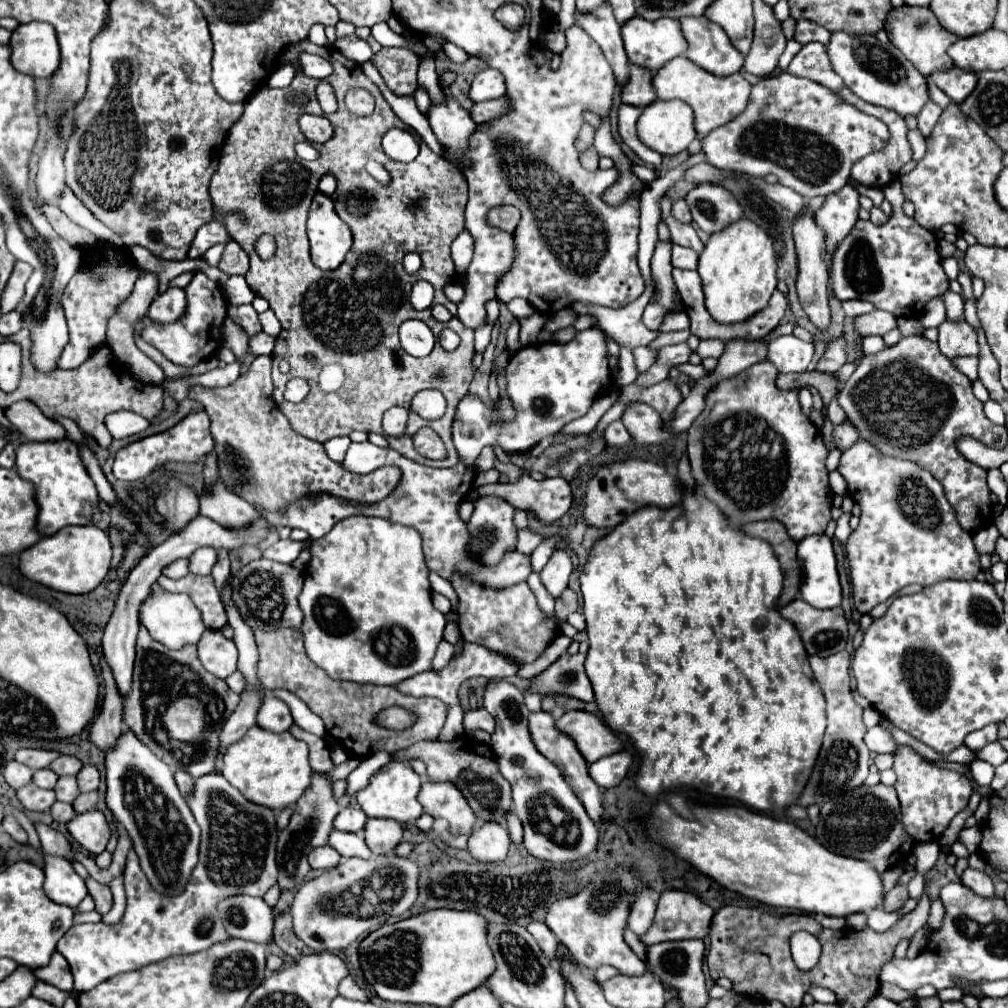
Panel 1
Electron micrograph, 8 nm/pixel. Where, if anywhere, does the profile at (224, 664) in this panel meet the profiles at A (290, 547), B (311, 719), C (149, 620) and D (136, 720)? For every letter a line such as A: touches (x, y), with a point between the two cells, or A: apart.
A: apart
B: apart
C: touches (201, 636)
D: touches (204, 667)

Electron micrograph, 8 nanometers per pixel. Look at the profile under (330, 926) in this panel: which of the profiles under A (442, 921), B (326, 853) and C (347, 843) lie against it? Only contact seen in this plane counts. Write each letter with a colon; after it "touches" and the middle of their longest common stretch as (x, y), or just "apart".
A: touches (383, 925)
B: touches (336, 865)
C: touches (358, 857)

